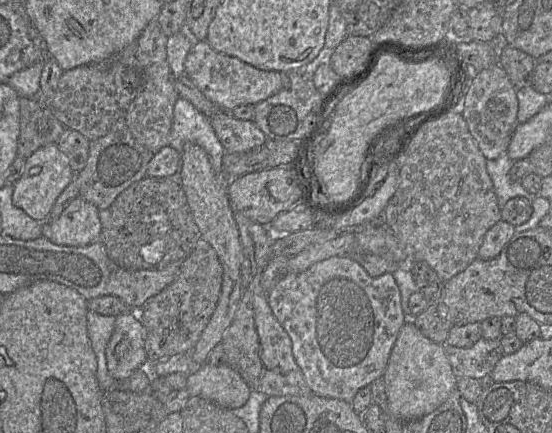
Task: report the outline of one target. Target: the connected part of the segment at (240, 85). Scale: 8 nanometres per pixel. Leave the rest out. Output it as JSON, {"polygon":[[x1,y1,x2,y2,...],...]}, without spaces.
{"polygon":[[206,40,192,46,186,56,184,70,185,75,207,99,228,112,241,105,256,105,285,86,285,74,278,71,260,70,237,57,219,53]]}

